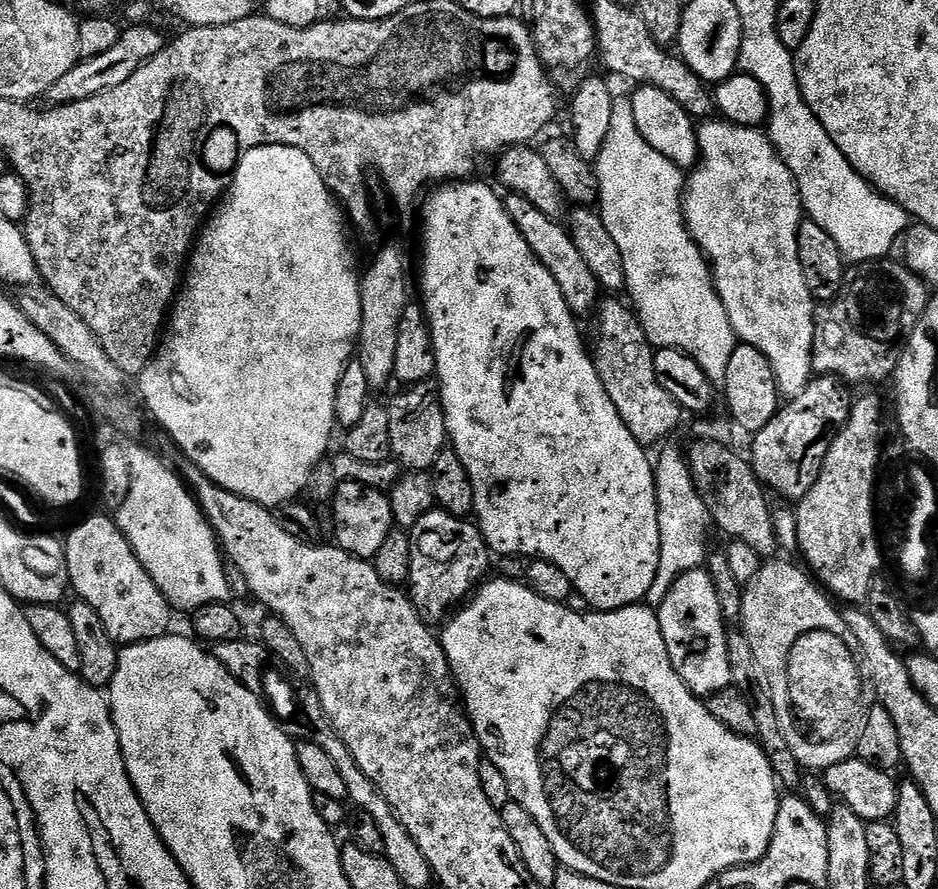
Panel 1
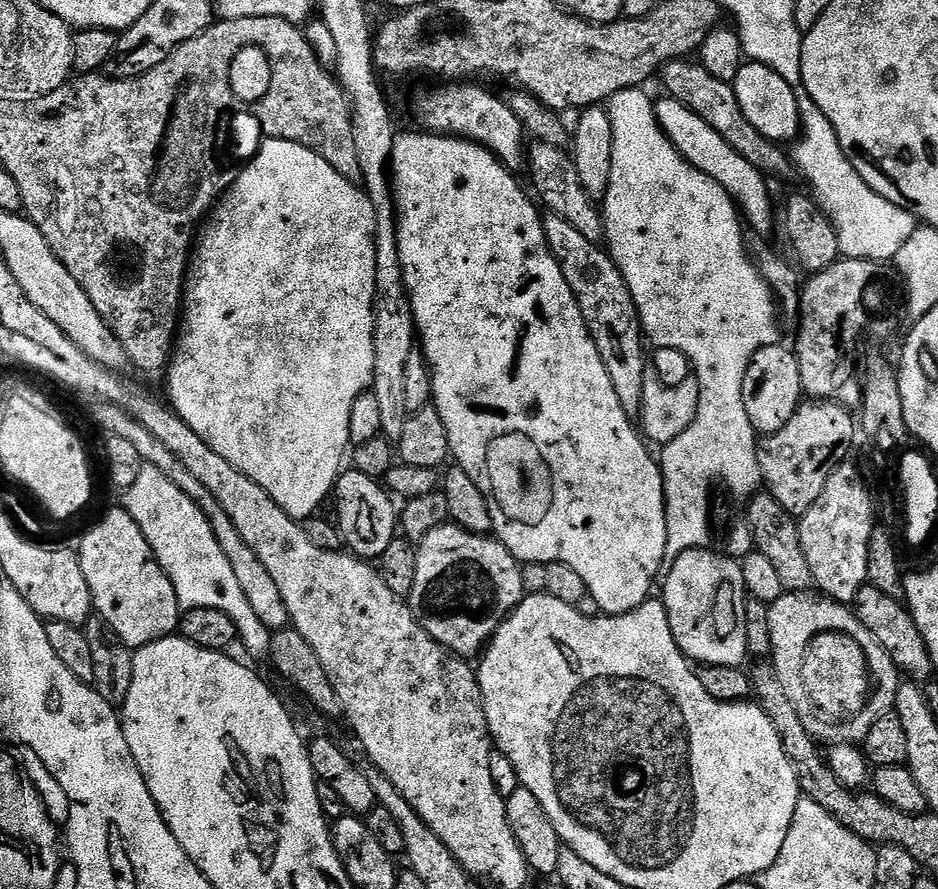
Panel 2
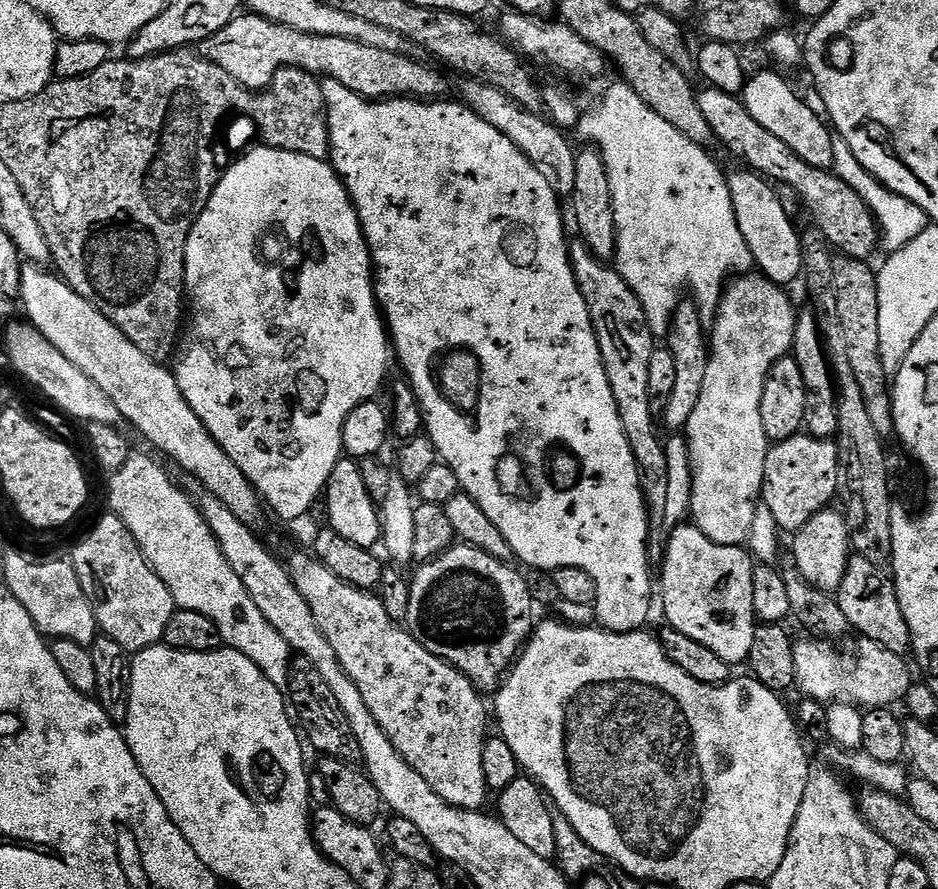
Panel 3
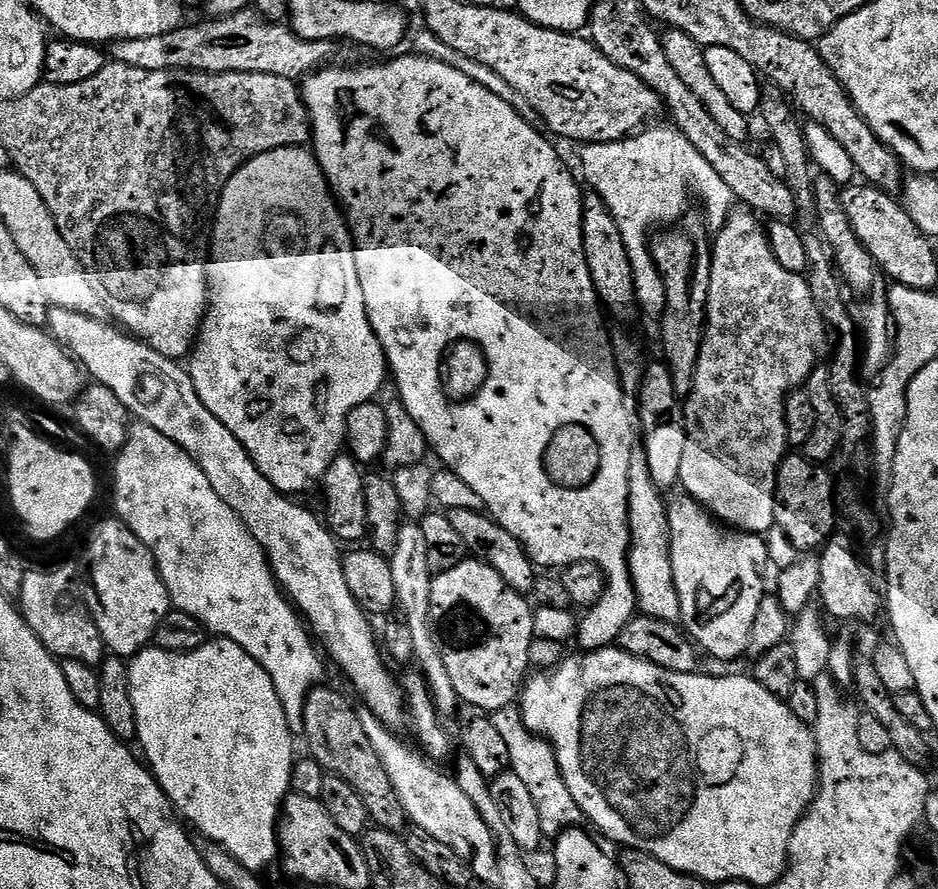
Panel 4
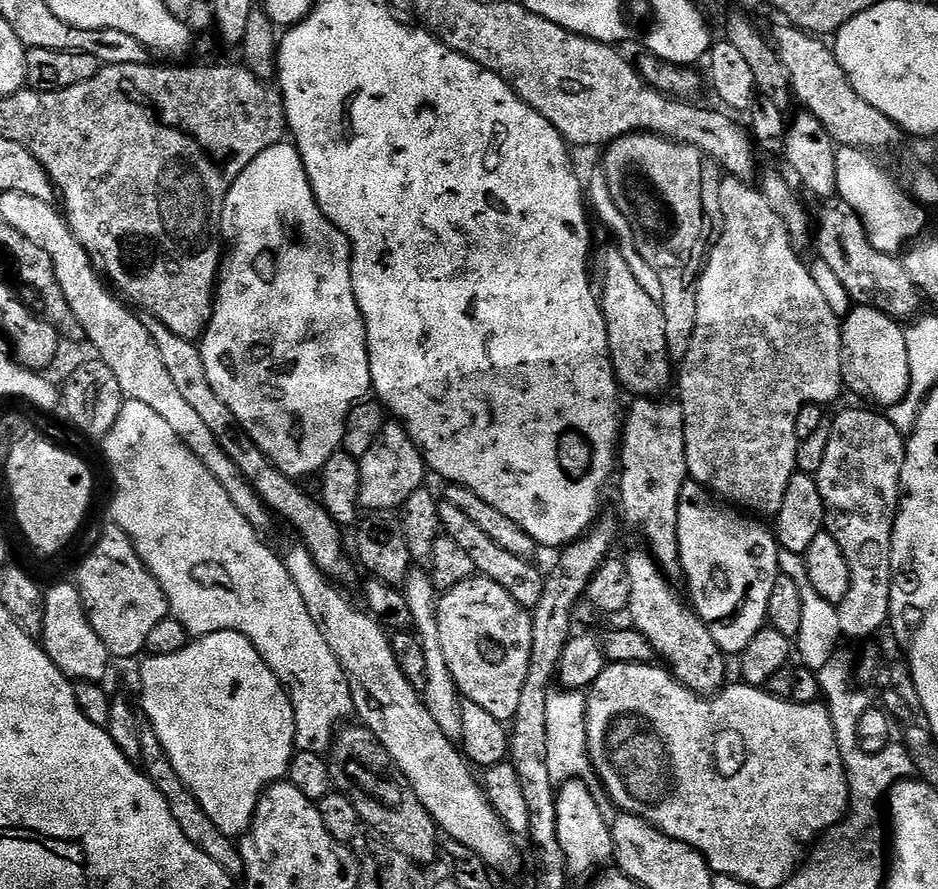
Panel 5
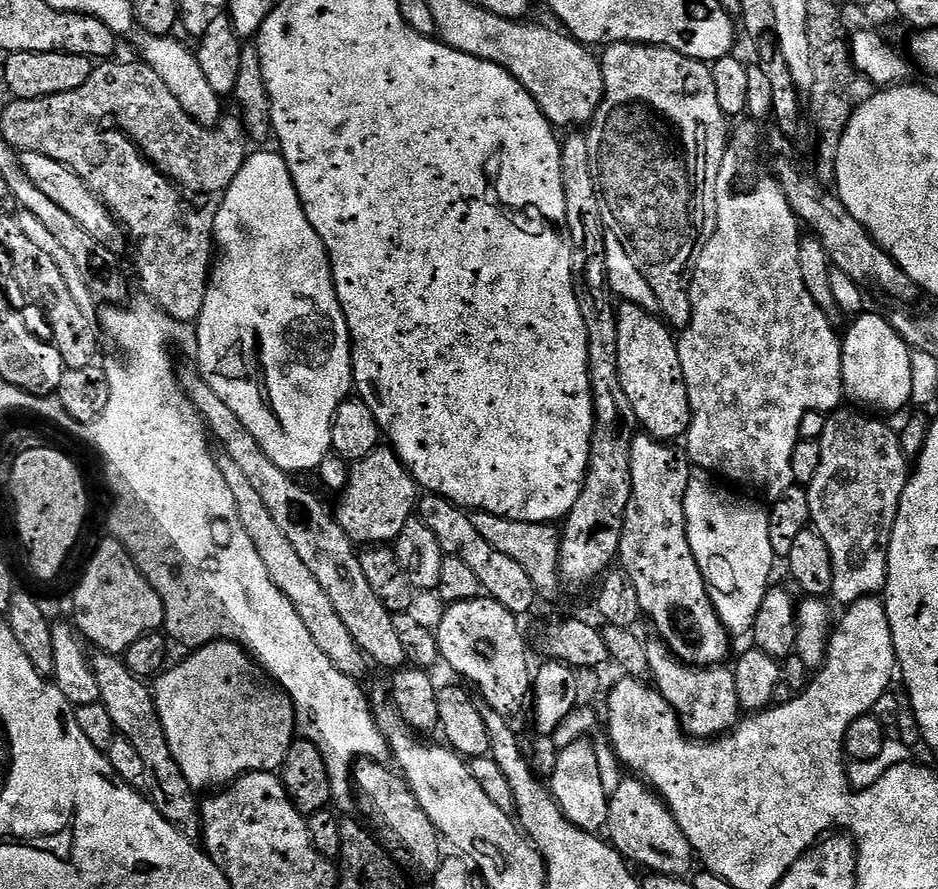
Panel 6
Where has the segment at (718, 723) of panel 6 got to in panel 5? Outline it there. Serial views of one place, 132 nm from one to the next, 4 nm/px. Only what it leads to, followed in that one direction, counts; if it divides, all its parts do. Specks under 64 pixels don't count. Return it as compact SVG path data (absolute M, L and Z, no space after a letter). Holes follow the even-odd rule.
M640 548L623 557L630 578L627 615L632 616L631 627L644 635L655 649L657 657L682 686L699 696L709 697L719 692L729 679L728 664L724 661L727 660L726 653L718 646L718 642L714 642L714 634L710 634L708 625L701 622L700 615L689 607L685 597L680 597L672 589L673 581L664 575L651 552Z

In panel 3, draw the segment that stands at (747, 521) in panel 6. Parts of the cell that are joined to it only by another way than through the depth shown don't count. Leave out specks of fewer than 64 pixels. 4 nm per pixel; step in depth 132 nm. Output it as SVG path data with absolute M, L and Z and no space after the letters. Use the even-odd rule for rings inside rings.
M685 522L681 528L676 528L666 540L666 547L664 549L664 558L662 561L664 573L661 574L660 580L658 576L658 588L664 591L664 606L666 608L664 616L669 625L678 629L682 634L686 634L686 638L694 638L694 642L702 642L702 646L706 646L710 650L714 650L714 654L718 654L718 658L722 658L730 666L742 663L742 665L749 659L751 647L754 643L754 634L758 621L756 619L756 611L754 610L754 574L752 569L754 567L754 560L751 555L743 547L735 548L734 546L722 546L718 542L710 542L710 538L706 538L706 534L702 534L702 530L698 530L696 525L691 522Z

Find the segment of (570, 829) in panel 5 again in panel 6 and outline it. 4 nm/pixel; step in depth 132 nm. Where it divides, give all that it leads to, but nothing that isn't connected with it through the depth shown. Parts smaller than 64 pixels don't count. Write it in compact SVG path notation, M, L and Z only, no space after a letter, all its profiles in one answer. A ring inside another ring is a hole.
M588 738L572 741L565 748L559 749L556 768L550 773L550 787L564 816L572 824L577 828L585 828L587 832L599 833L600 827L607 825L610 820L610 788L604 785L600 756L590 741Z

